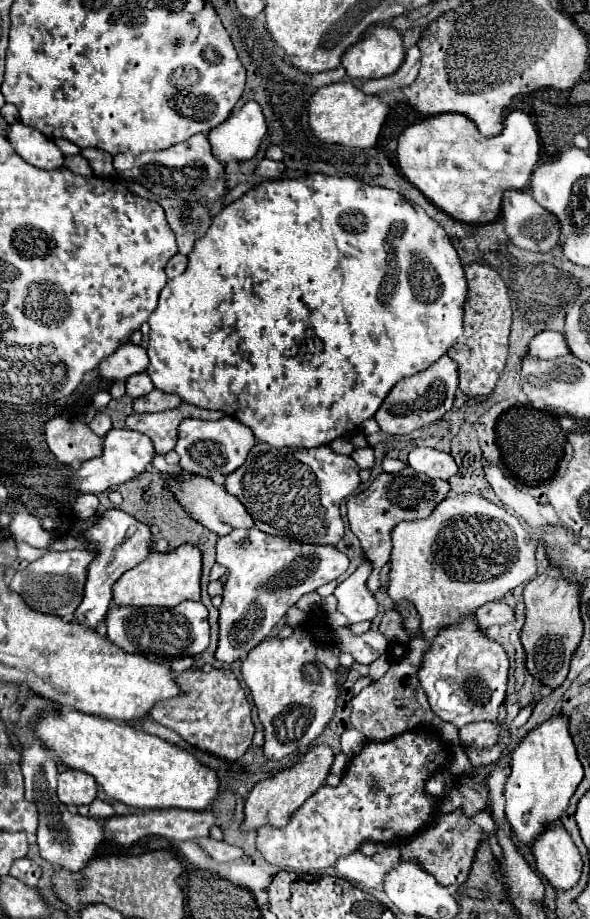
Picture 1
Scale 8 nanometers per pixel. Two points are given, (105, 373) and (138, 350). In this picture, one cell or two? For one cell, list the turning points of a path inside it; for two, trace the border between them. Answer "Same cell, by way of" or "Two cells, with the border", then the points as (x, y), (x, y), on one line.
Same cell, by way of (120, 355)

